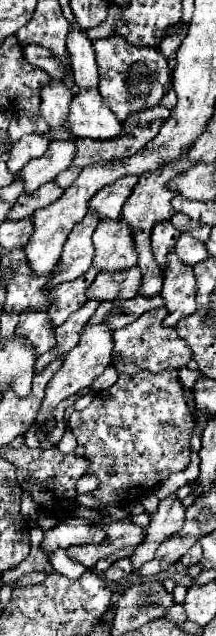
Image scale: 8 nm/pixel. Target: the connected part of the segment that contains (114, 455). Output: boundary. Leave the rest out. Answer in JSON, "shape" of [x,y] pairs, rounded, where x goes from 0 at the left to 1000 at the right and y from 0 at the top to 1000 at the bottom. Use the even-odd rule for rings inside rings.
{"shape":[[[653,583],[644,590],[551,590],[551,596],[532,599],[523,608],[505,612],[477,612],[458,618],[440,618],[440,627],[421,631],[421,637],[384,646],[347,646],[329,656],[319,656],[319,668],[329,668],[329,678],[356,690],[356,697],[394,700],[394,719],[421,725],[421,734],[412,734],[412,744],[440,744],[449,753],[458,753],[458,769],[431,772],[431,778],[468,788],[468,794],[542,794],[542,791],[606,791],[625,785],[653,785],[653,781],[681,781],[699,772],[718,772],[718,766],[773,753],[792,744],[819,744],[819,741],[847,741],[866,731],[875,731],[875,690],[884,690],[884,681],[894,681],[894,653],[847,627],[847,608],[838,602],[819,599],[819,583],[755,583],[736,590],[708,590],[708,586],[681,586],[681,583]]]}

